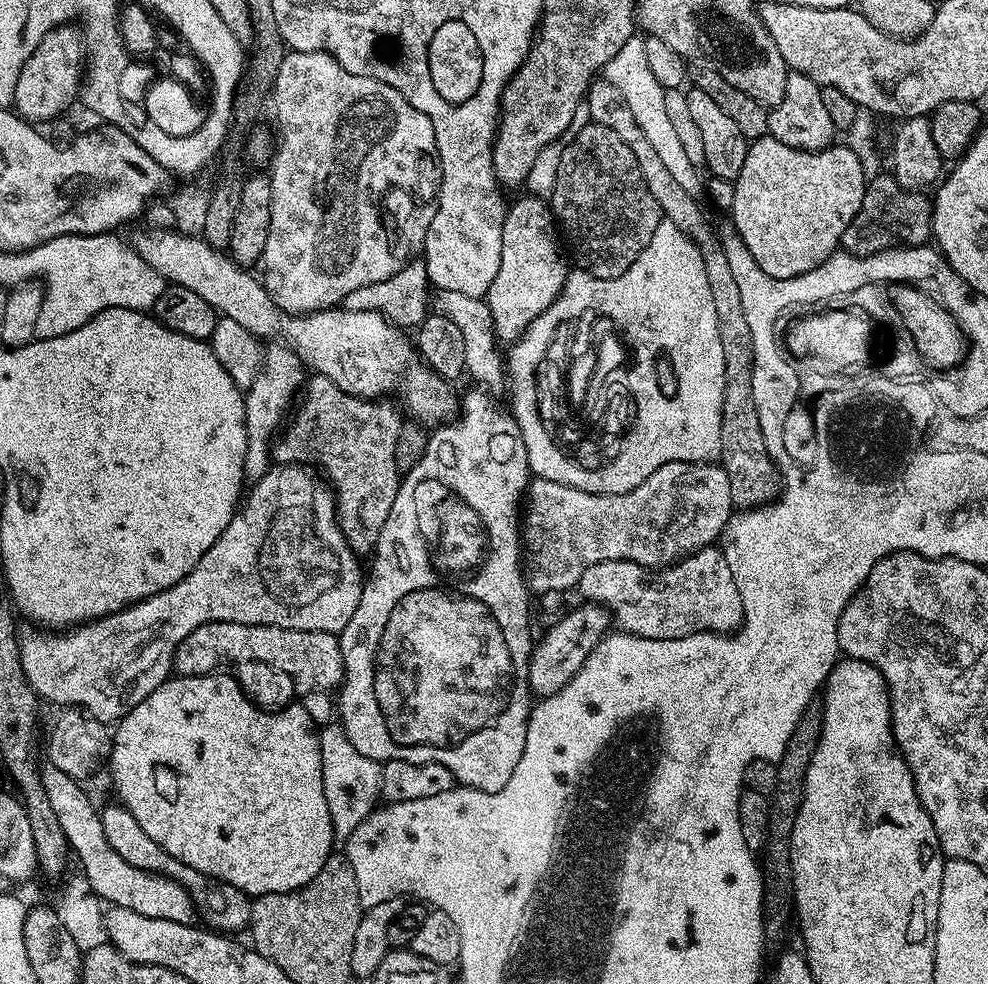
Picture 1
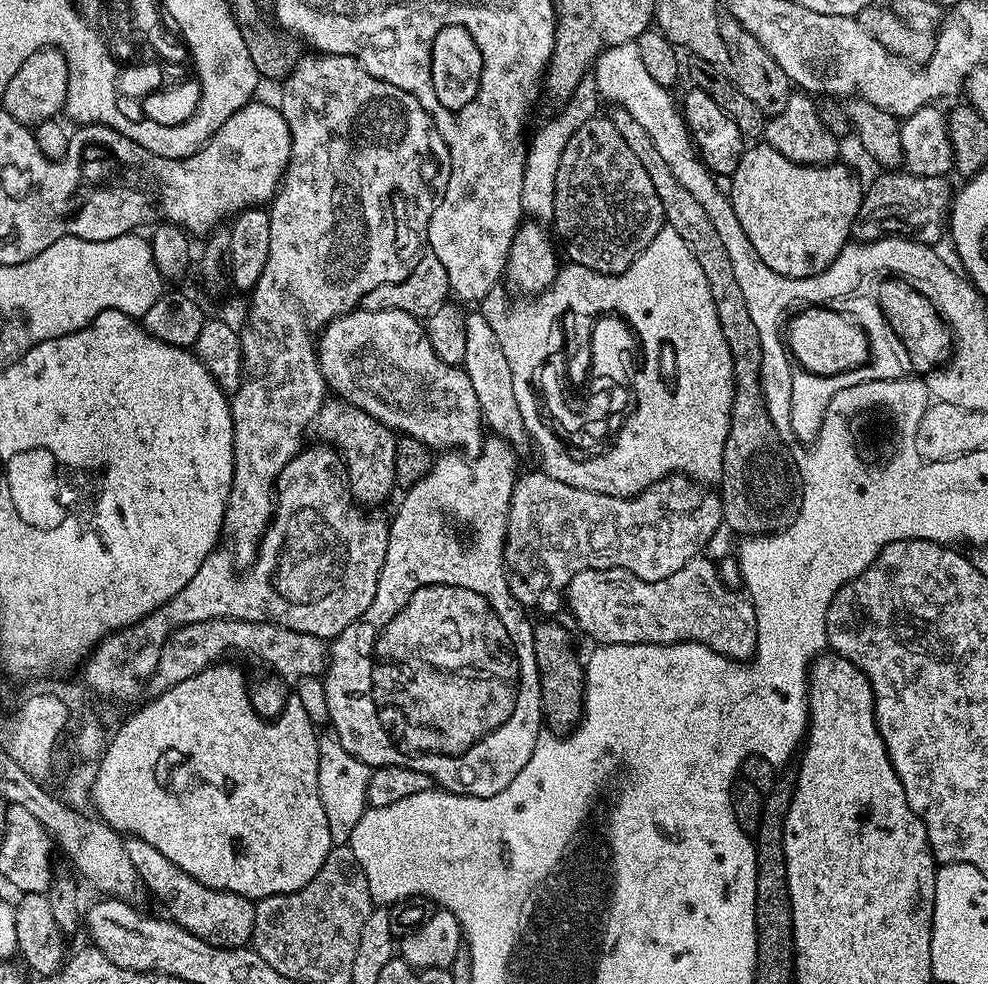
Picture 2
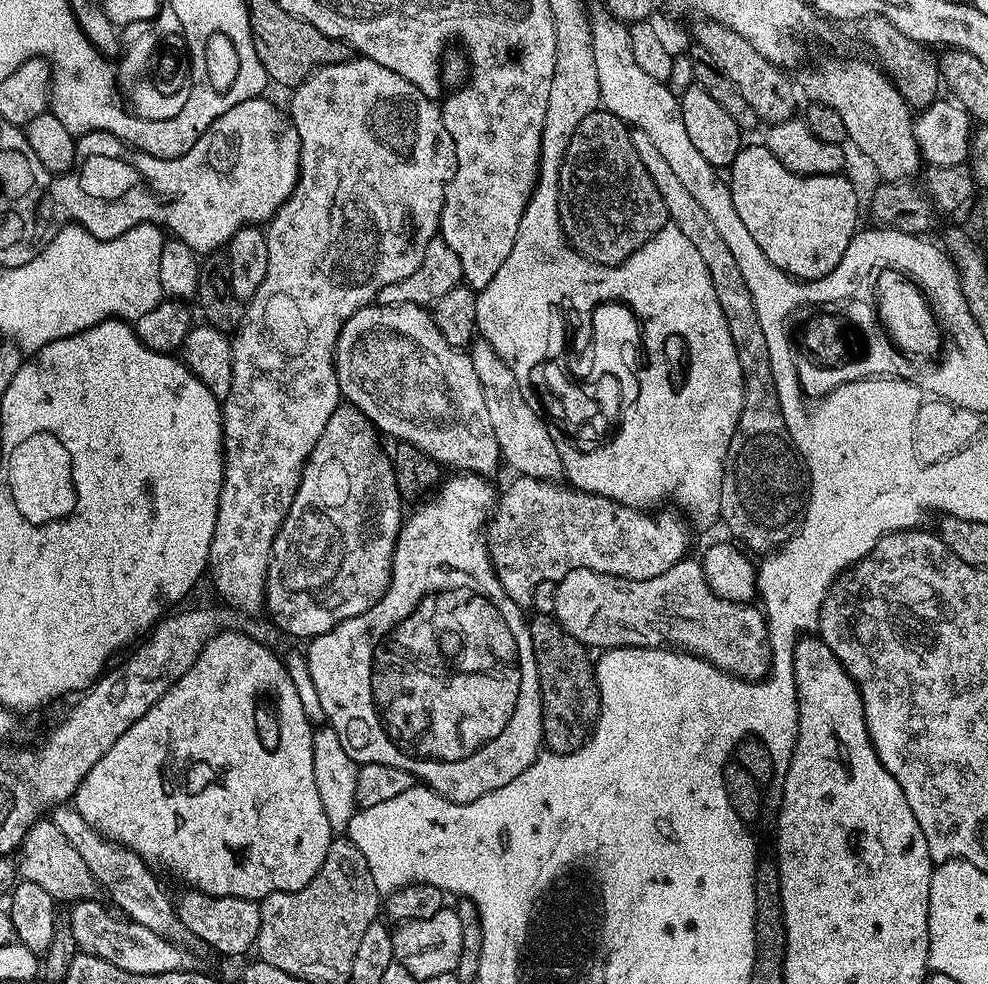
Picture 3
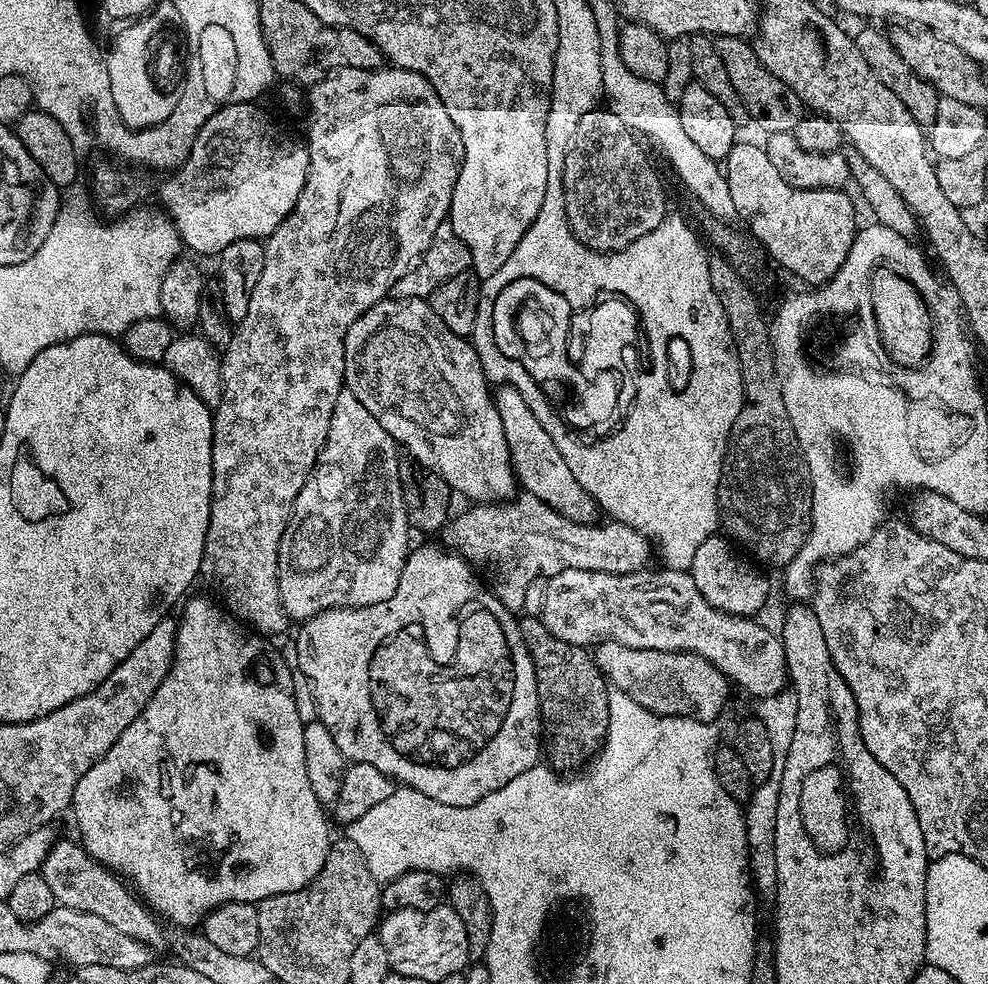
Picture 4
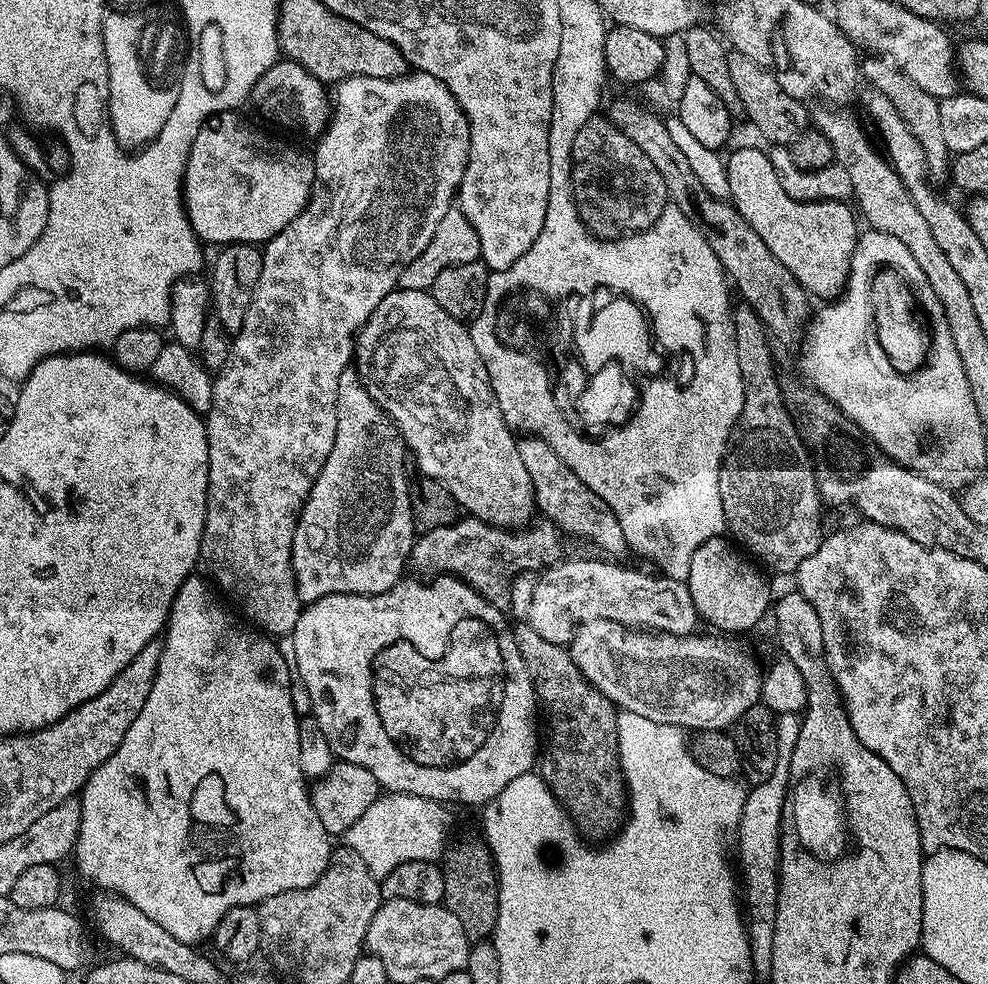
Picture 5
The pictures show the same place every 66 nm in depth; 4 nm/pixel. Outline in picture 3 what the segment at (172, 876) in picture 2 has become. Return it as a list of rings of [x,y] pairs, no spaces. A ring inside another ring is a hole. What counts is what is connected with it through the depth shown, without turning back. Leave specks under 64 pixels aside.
[[[184,890],[174,900],[176,917],[195,934],[205,946],[224,956],[240,956],[256,947],[258,926],[262,926],[262,914],[257,901],[233,896],[207,896],[205,892]]]

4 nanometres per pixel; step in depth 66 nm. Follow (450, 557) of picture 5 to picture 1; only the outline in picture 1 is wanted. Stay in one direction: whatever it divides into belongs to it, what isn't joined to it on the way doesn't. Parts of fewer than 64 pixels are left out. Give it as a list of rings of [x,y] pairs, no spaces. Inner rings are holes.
[[[666,462],[642,482],[642,486],[634,486],[626,494],[590,494],[586,490],[574,490],[574,486],[562,486],[562,482],[550,482],[549,480],[533,479],[526,489],[526,499],[522,504],[522,564],[526,569],[526,583],[533,593],[539,594],[546,590],[558,590],[567,593],[568,588],[575,589],[582,578],[584,570],[590,570],[590,566],[598,566],[598,562],[614,562],[615,560],[629,560],[640,564],[649,570],[667,568],[669,564],[675,564],[683,560],[691,552],[700,548],[715,545],[724,535],[724,528],[728,525],[728,519],[732,516],[734,505],[731,500],[729,479],[726,470],[716,462],[707,464],[691,464],[690,462]]]

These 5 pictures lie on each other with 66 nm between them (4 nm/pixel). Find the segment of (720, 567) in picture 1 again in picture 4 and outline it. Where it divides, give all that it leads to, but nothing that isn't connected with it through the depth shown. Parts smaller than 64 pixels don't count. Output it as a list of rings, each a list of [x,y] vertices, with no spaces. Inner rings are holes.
[[[664,568],[660,572],[648,571],[610,574],[588,570],[588,600],[584,600],[584,604],[580,604],[580,600],[572,600],[572,588],[576,588],[576,584],[572,584],[572,576],[558,574],[547,577],[548,621],[544,625],[551,632],[560,632],[560,638],[566,642],[581,646],[597,646],[605,640],[613,640],[622,646],[638,650],[692,652],[708,659],[735,687],[737,684],[738,687],[745,688],[755,698],[776,696],[785,691],[789,683],[788,659],[784,653],[784,644],[775,631],[763,628],[759,619],[732,616],[710,606],[710,602],[706,602],[706,598],[698,590],[691,571],[679,572],[673,568]]]

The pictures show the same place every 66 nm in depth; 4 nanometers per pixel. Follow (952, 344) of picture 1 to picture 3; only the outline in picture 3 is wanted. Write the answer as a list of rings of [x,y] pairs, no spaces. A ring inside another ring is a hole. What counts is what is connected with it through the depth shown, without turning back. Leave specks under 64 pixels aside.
[[[882,268],[876,275],[876,300],[874,311],[885,332],[907,360],[914,366],[928,364],[937,359],[942,352],[942,333],[936,315],[921,294],[920,288],[912,281],[907,271],[898,268]]]

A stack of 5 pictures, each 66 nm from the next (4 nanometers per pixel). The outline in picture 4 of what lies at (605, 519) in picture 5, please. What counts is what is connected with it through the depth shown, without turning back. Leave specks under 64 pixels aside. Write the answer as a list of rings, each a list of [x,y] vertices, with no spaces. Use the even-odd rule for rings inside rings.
[[[502,384],[495,389],[494,399],[498,414],[502,418],[502,430],[506,434],[506,444],[510,450],[512,468],[516,471],[519,487],[534,494],[536,498],[542,498],[542,502],[546,502],[554,510],[558,510],[558,514],[574,522],[597,523],[596,499],[586,490],[582,490],[582,486],[578,486],[578,478],[574,478],[570,466],[566,466],[565,459],[557,446],[554,446],[553,439],[542,428],[541,422],[534,418],[534,413],[526,406],[522,394],[518,394],[514,386]]]

